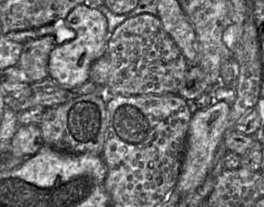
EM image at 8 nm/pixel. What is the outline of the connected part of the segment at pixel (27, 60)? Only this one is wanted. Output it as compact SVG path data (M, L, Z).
M43 36L23 44L17 67L24 72L30 83L48 77L49 56L55 46L53 36Z

